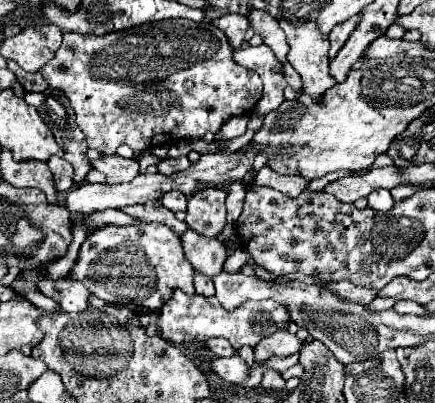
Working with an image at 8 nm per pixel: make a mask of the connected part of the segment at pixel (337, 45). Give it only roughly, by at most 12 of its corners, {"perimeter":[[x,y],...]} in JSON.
{"perimeter":[[359,19],[335,25],[329,33],[329,57],[335,59]]}

